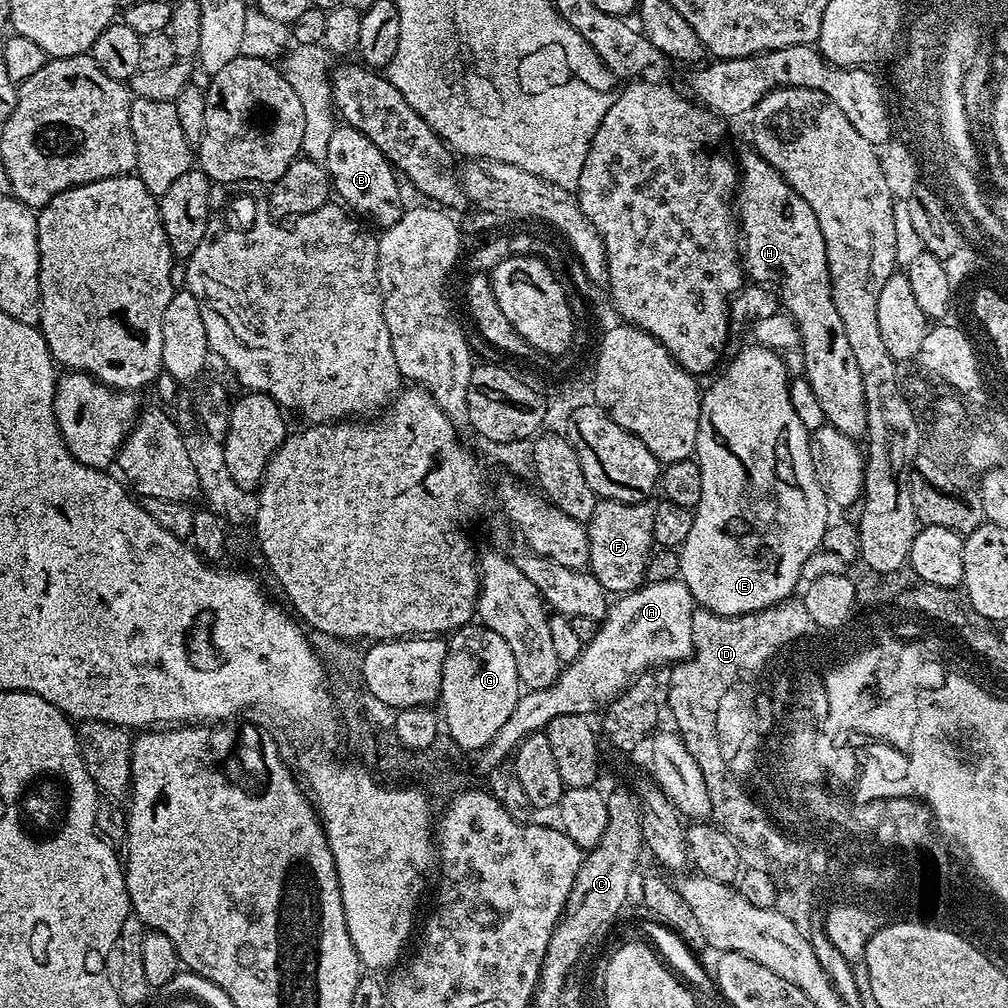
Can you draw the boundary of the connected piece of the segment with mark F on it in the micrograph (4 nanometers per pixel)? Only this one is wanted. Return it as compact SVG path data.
M597 499L594 514L586 521L590 538L588 568L605 592L619 598L638 591L646 583L648 562L654 555L654 514L656 504L627 504Z

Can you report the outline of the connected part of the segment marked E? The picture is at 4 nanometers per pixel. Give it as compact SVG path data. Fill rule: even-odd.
M759 346L744 348L737 354L736 360L728 364L728 369L713 382L709 388L703 389L700 397L700 421L698 422L698 442L694 459L702 470L702 498L694 510L694 519L690 526L690 538L678 549L680 557L679 579L689 587L695 603L702 608L708 608L719 616L746 616L751 612L761 612L791 597L796 591L796 583L801 583L804 575L804 563L821 547L823 536L830 525L828 511L830 505L824 497L822 486L816 477L814 462L812 461L812 445L810 433L802 426L802 418L792 405L792 389L790 387L790 375L784 365L785 358L779 351Z

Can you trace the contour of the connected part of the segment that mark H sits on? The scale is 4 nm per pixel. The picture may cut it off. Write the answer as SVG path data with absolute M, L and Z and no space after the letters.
M748 150L744 157L739 157L738 164L742 169L738 224L742 229L742 263L747 279L753 285L767 286L774 290L783 311L796 324L802 341L802 353L804 352L803 375L810 382L814 394L818 394L818 402L822 402L825 421L831 427L842 430L842 434L853 438L863 437L868 431L868 407L862 386L862 370L858 370L858 358L854 358L854 350L850 350L846 326L842 326L842 318L838 318L838 306L834 306L822 226L818 226L814 210L806 206L803 198L757 152Z

